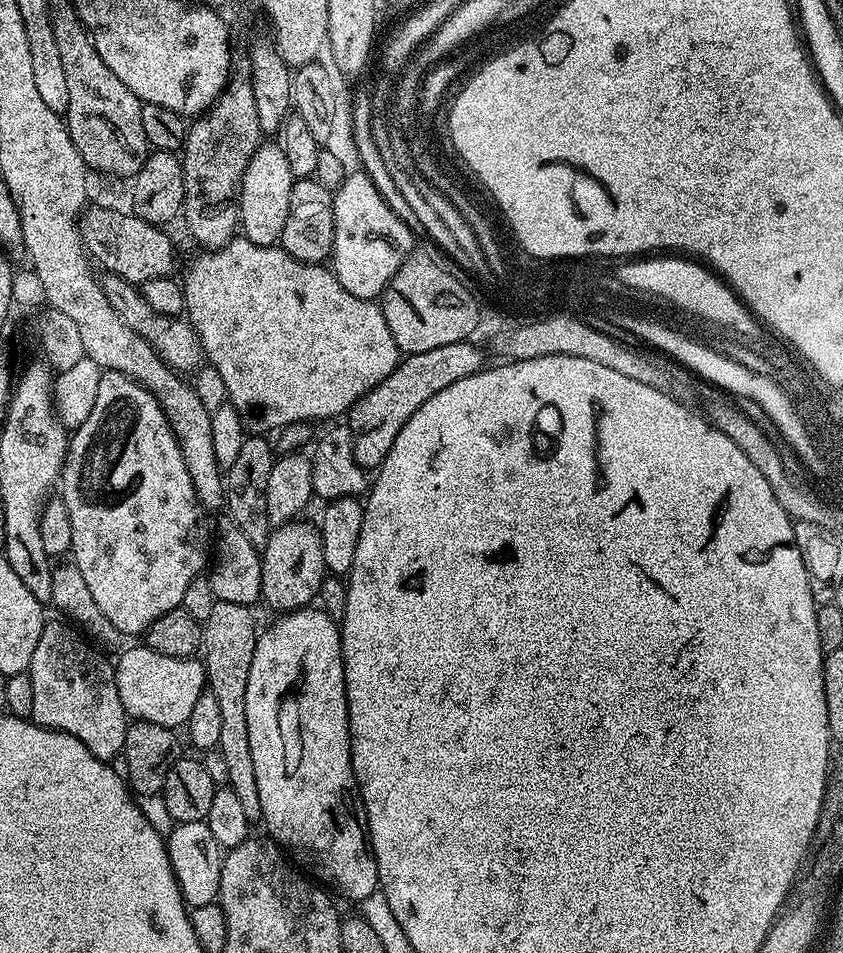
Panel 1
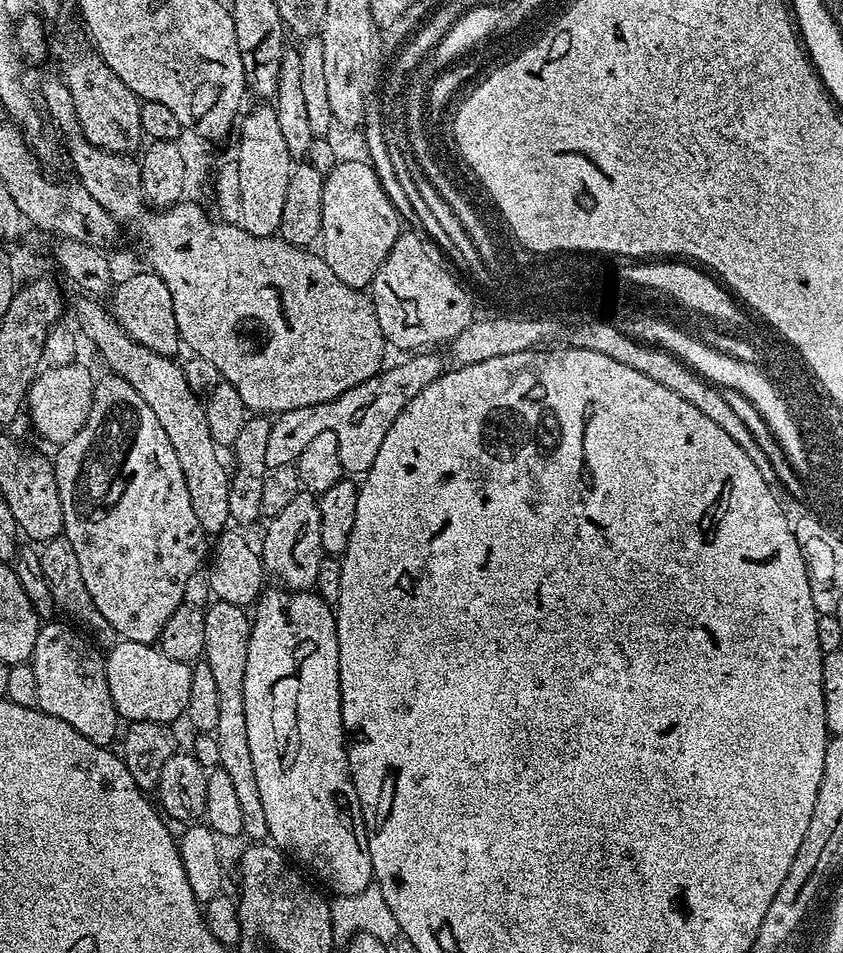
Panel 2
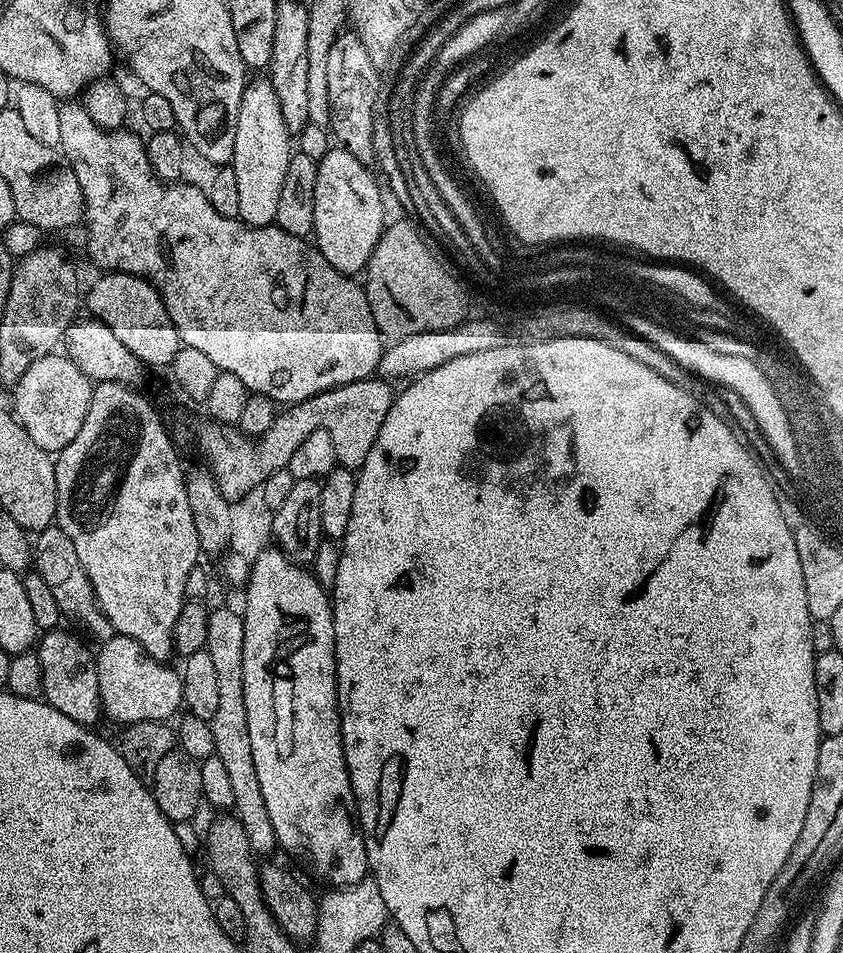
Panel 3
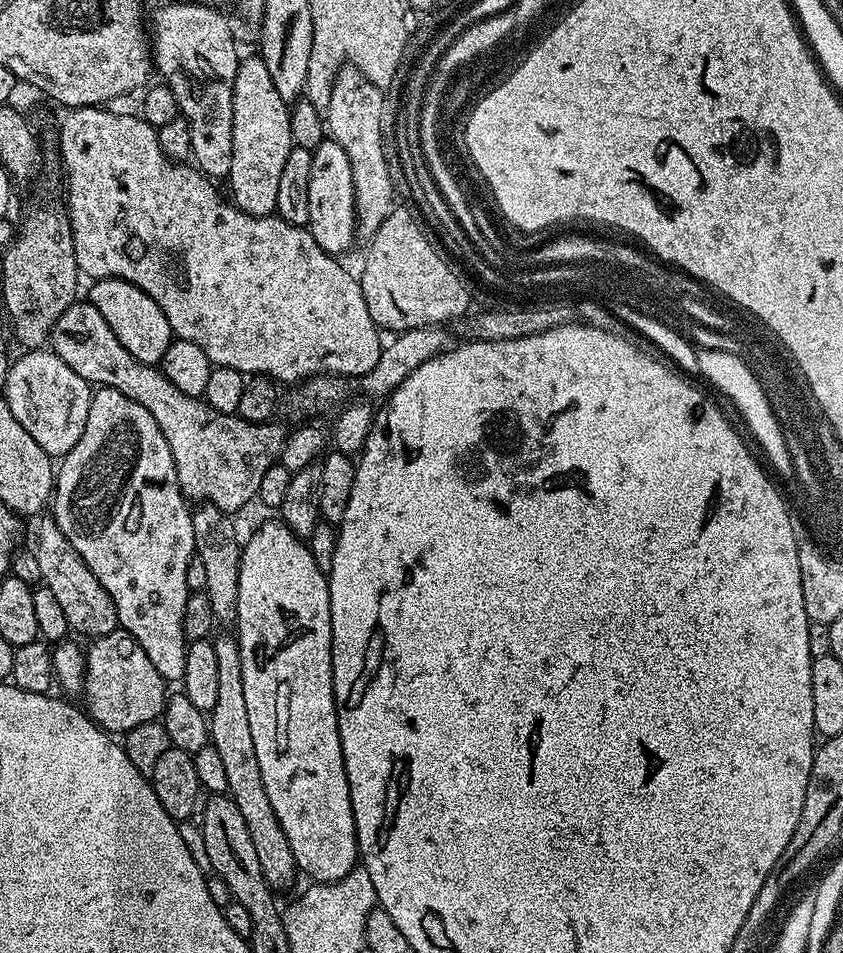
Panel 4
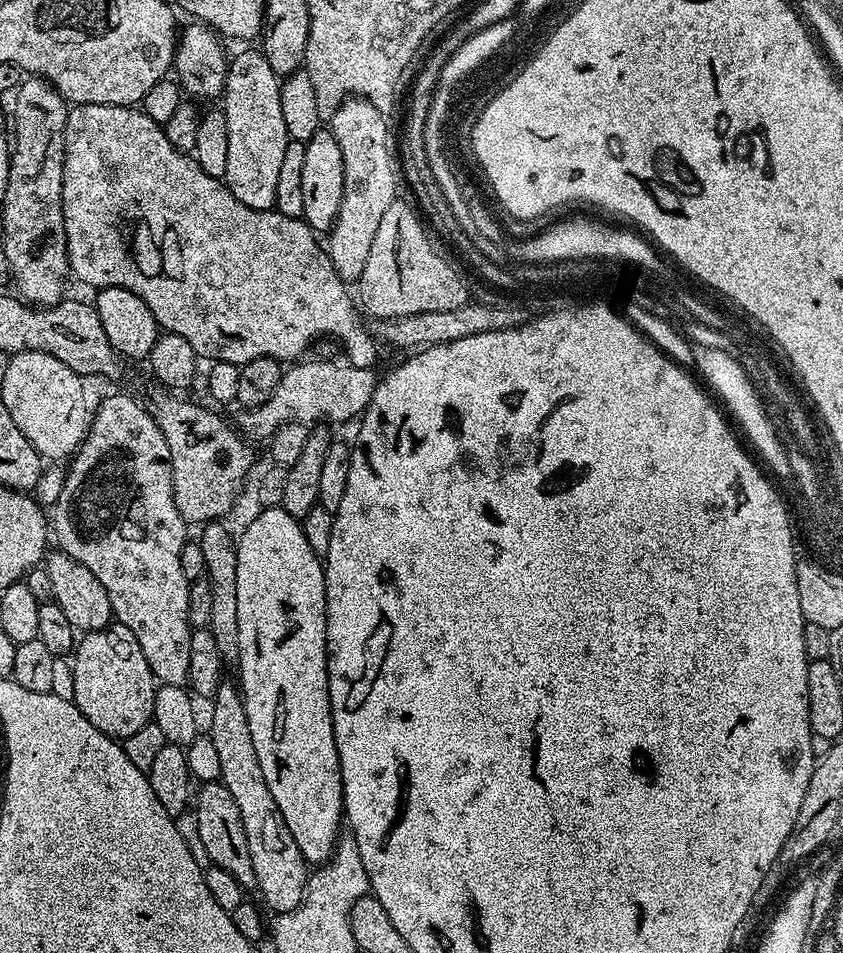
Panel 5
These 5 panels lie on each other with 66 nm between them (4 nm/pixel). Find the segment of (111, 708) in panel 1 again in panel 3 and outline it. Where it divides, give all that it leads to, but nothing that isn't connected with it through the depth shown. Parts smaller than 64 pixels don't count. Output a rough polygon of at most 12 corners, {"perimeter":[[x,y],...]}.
{"perimeter":[[63,627],[35,649],[47,704],[85,726],[102,720],[98,670]]}

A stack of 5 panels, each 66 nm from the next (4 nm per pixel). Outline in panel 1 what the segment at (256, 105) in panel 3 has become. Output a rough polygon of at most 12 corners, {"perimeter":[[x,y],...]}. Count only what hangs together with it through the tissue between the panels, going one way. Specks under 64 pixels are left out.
{"perimeter":[[261,143],[238,189],[243,239],[279,245],[294,177]]}

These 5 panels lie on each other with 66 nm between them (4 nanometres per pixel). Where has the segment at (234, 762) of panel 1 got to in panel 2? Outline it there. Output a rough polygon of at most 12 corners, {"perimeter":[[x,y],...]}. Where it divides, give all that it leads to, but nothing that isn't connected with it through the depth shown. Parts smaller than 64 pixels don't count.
{"perimeter":[[209,603],[203,663],[218,689],[220,767],[230,774],[242,833],[268,840],[246,735],[243,607]]}

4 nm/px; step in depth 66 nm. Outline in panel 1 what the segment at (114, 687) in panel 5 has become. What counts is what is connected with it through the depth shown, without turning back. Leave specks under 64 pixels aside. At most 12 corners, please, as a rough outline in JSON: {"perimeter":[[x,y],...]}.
{"perimeter":[[125,647],[124,711],[173,730],[206,690],[196,658]]}

